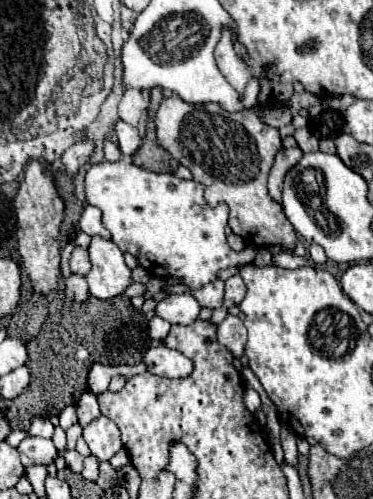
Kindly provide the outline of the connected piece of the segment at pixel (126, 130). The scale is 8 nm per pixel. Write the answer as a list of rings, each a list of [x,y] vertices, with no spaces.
[[[118,120],[116,126],[114,126],[114,134],[116,134],[116,142],[118,142],[118,148],[120,148],[122,156],[132,158],[142,144],[142,140],[138,136],[138,130],[134,126]]]

